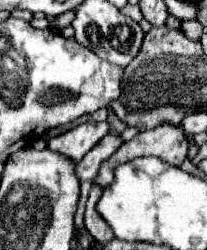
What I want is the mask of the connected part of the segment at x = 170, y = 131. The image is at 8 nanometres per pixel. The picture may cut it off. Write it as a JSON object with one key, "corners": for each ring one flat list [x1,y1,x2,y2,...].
{"corners":[[161,123,155,129,143,131,143,133,135,135,131,141,123,143,99,167,99,175,93,181,101,187,107,187,107,183,111,183,111,179,113,179,113,171,117,165,127,163,135,157,145,157,145,155,155,155,155,157,179,167,187,157,187,149,189,149,189,141,187,141,183,129,177,125,171,125,171,123]]}

